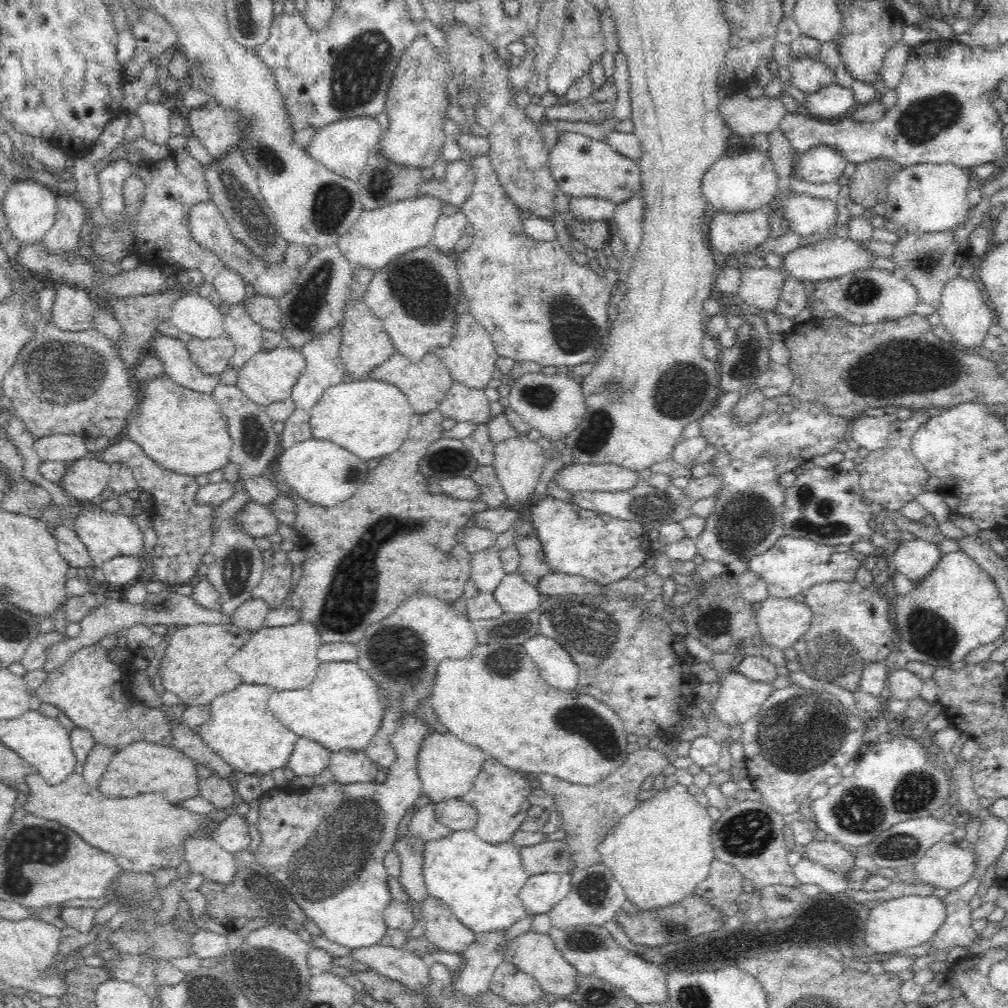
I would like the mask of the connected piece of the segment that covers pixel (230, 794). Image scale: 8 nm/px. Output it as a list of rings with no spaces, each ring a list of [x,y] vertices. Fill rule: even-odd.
[[[212,774],[208,778],[198,778],[198,789],[200,789],[200,797],[212,803],[218,809],[226,809],[233,812],[237,806],[239,799],[234,792],[228,780]]]

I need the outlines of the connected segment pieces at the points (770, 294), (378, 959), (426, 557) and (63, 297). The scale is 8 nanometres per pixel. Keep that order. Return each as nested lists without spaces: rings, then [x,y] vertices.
[[[741,268],[737,296],[748,309],[756,312],[775,311],[786,275],[772,268]]]
[[[378,943],[369,947],[351,949],[355,961],[367,964],[380,976],[398,981],[406,987],[423,994],[423,988],[429,983],[431,961],[422,959],[406,948],[384,946]]]
[[[438,410],[429,413],[413,413],[406,440],[402,446],[380,459],[379,465],[370,471],[367,481],[344,502],[333,507],[316,506],[294,494],[281,477],[279,464],[270,462],[280,494],[295,498],[296,518],[293,528],[303,534],[308,542],[306,558],[301,564],[302,575],[295,587],[290,604],[300,613],[300,620],[311,622],[320,633],[323,643],[349,642],[357,644],[364,638],[369,626],[389,617],[411,594],[426,593],[452,605],[463,595],[466,582],[471,577],[471,556],[462,542],[456,540],[459,528],[466,526],[474,513],[486,508],[484,501],[462,500],[445,496],[433,490],[419,471],[419,462],[428,447],[442,438],[442,422]]]
[[[53,284],[56,298],[52,306],[52,323],[60,331],[82,335],[84,331],[94,330],[96,308],[93,295],[86,290],[70,284]]]

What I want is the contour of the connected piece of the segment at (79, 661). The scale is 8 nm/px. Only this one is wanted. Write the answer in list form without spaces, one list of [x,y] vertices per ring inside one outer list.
[[[94,643],[90,646],[82,647],[78,649],[75,653],[72,653],[67,659],[64,664],[61,664],[56,670],[47,673],[46,680],[33,692],[35,696],[40,700],[41,703],[51,704],[59,708],[66,716],[74,723],[74,726],[90,731],[94,742],[98,744],[102,744],[106,746],[113,754],[116,754],[118,751],[124,750],[126,746],[130,746],[133,742],[149,742],[154,743],[156,745],[163,745],[166,747],[172,747],[172,735],[171,735],[171,728],[173,727],[174,723],[178,721],[182,721],[183,718],[183,710],[186,708],[186,705],[182,702],[178,703],[177,705],[172,706],[156,706],[154,708],[147,707],[144,705],[135,695],[134,692],[129,692],[129,679],[130,674],[127,675],[125,679],[125,673],[120,672],[120,666],[116,665],[111,659],[108,658],[106,653],[106,649],[100,645],[100,643]]]

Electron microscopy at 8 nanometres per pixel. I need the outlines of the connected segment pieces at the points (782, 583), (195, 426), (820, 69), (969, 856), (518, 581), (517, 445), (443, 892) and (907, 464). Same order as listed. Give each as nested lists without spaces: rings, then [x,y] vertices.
[[[780,537],[778,542],[748,563],[747,571],[754,572],[767,586],[768,595],[774,598],[791,598],[804,594],[811,586],[832,582],[854,582],[863,559],[854,552],[838,553],[831,546],[818,544],[807,538]]]
[[[162,373],[141,388],[137,407],[126,425],[128,436],[142,452],[163,469],[195,477],[224,468],[233,442],[228,420],[210,394],[178,386]]]
[[[814,57],[791,58],[787,68],[792,75],[790,83],[806,95],[836,84],[835,72]]]
[[[938,842],[913,864],[912,876],[934,888],[956,890],[973,875],[975,854],[956,843]]]
[[[517,572],[505,574],[492,595],[504,613],[516,613],[519,616],[538,610],[543,599],[537,588]]]
[[[527,435],[507,438],[496,443],[494,447],[494,462],[496,478],[505,496],[505,506],[516,506],[516,504],[526,504],[528,498],[536,497],[534,494],[536,485],[540,482],[540,474],[544,468],[547,454],[540,447],[537,440],[528,439]]]
[[[475,830],[450,831],[446,838],[425,844],[423,855],[423,880],[429,897],[442,900],[453,910],[454,916],[476,936],[490,931],[508,930],[528,914],[519,900],[519,892],[529,876],[521,865],[520,848],[513,843],[484,842],[475,834]]]
[[[930,409],[914,411],[911,418],[904,421],[895,421],[891,424],[887,444],[875,451],[870,451],[855,469],[860,475],[860,487],[864,502],[878,502],[884,510],[896,512],[913,501],[918,494],[926,492],[926,482],[929,474],[925,466],[915,457],[911,442],[914,435],[930,422]]]

